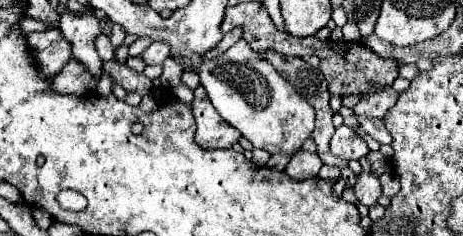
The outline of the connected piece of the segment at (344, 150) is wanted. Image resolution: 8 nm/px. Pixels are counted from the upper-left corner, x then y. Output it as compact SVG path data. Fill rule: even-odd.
M341 125L335 129L335 135L331 139L331 153L349 161L349 159L365 157L369 153L369 147L359 133L355 133L347 125Z

